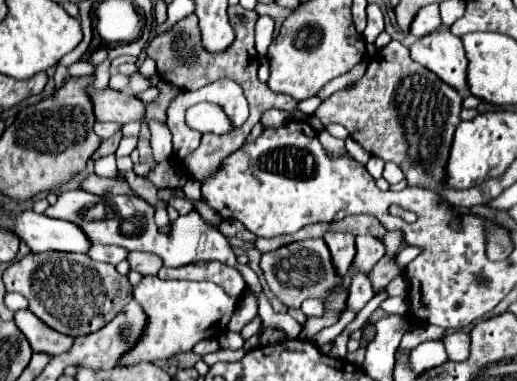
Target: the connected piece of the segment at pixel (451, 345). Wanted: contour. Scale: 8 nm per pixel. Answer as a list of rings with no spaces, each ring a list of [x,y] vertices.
[[[452,332],[442,338],[448,358],[454,362],[464,362],[470,356],[470,336],[466,332]]]

